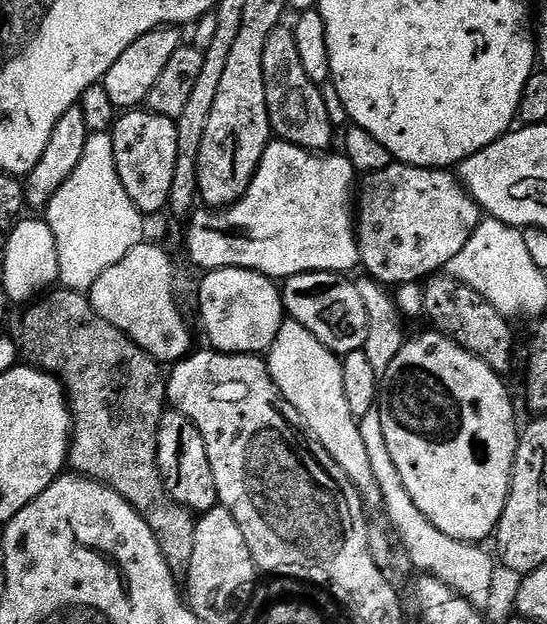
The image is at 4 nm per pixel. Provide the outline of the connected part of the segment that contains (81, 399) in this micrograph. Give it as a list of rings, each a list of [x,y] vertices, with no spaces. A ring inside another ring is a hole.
[[[51,290],[45,297],[27,306],[25,311],[22,328],[16,334],[21,358],[29,366],[53,375],[66,389],[66,402],[70,405],[72,420],[69,466],[77,474],[95,479],[97,483],[120,493],[120,497],[124,497],[124,501],[128,501],[128,505],[144,517],[148,529],[152,529],[160,545],[160,553],[164,553],[164,561],[168,561],[168,569],[172,569],[174,578],[185,580],[192,569],[192,556],[196,549],[196,515],[181,507],[167,493],[158,468],[158,426],[167,402],[167,376],[163,368],[157,359],[137,347],[123,331],[116,329],[116,325],[108,325],[108,321],[92,309],[89,298],[81,291]]]

